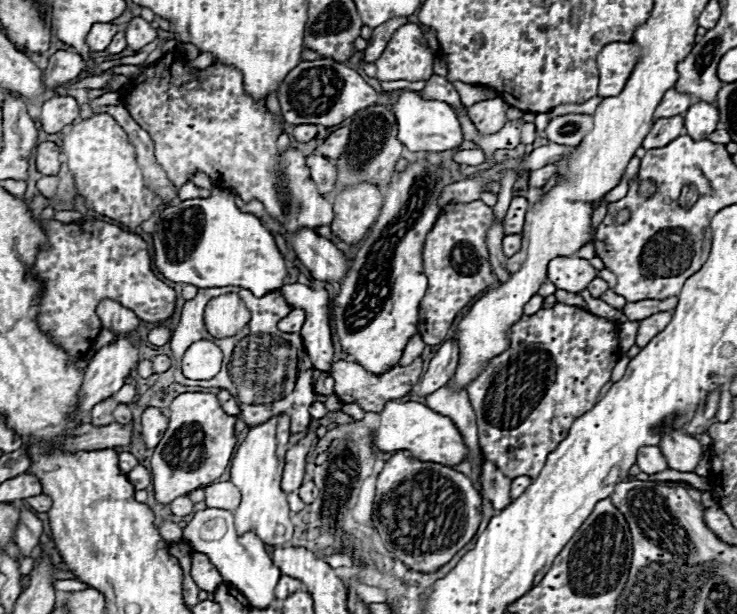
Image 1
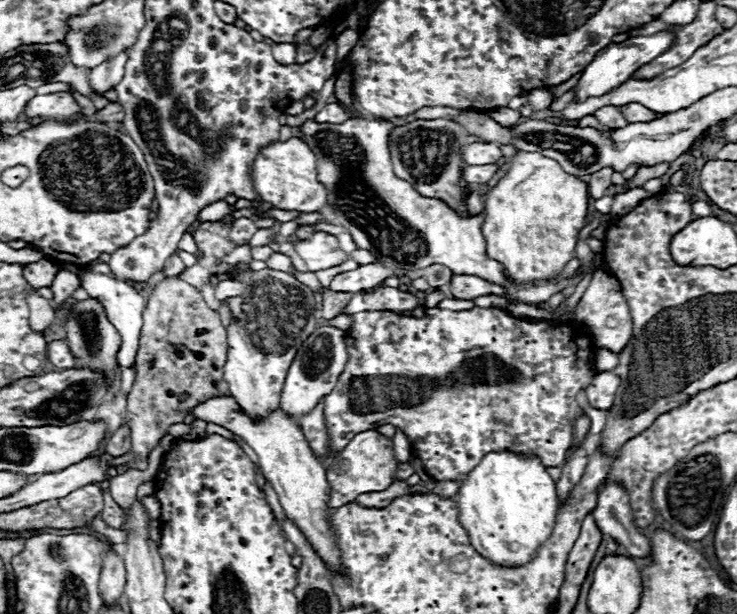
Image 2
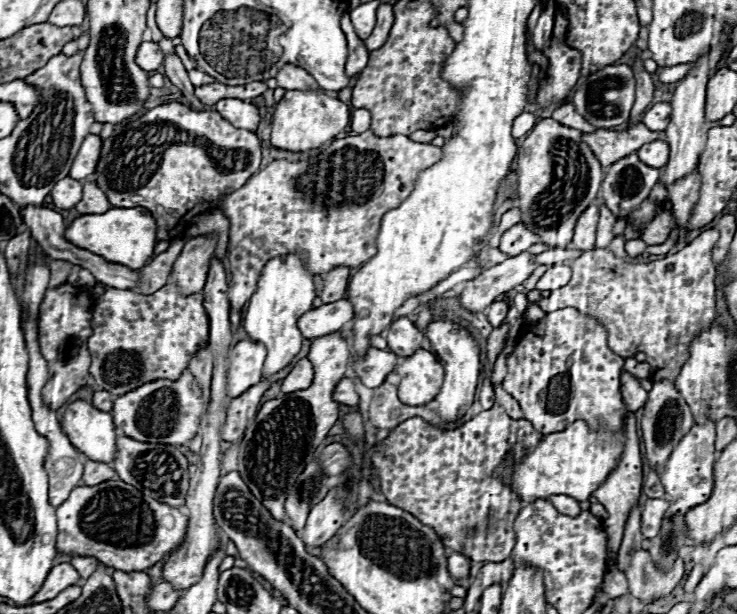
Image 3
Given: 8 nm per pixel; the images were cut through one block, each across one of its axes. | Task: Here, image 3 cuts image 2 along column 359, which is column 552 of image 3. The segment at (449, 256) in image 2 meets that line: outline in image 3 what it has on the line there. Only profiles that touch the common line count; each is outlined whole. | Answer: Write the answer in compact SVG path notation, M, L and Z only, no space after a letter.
M546 118L540 120L518 148L518 200L522 222L548 246L566 248L572 242L578 216L596 198L602 170L598 158L582 140L582 132Z

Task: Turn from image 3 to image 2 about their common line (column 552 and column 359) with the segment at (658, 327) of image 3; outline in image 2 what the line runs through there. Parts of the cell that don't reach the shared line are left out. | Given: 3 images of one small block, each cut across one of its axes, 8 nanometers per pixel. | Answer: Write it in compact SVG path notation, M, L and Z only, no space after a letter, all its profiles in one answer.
M378 286L372 290L354 292L348 306L342 308L342 314L356 314L362 310L392 310L392 312L410 312L418 306L418 298L410 292L402 292L390 286Z

